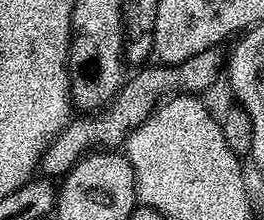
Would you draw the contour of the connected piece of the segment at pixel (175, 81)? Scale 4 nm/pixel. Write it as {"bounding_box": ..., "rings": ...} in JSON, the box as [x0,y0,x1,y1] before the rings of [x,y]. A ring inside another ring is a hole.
{"bounding_box":[40,49,224,180],"rings":[[[221,49],[205,50],[188,60],[177,64],[146,64],[137,71],[135,78],[127,77],[123,81],[121,90],[114,96],[114,101],[97,112],[87,113],[85,116],[71,117],[65,128],[58,133],[48,148],[42,153],[40,170],[47,179],[58,180],[65,176],[72,167],[87,152],[97,152],[101,149],[113,151],[125,143],[126,138],[142,121],[144,121],[157,107],[165,102],[171,95],[179,92],[188,95],[201,95],[201,90],[206,90],[218,74],[224,70],[224,54]]]}

